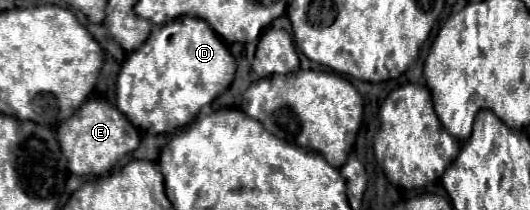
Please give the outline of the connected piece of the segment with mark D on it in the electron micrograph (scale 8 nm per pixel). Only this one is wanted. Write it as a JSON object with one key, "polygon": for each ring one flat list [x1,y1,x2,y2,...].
{"polygon":[[174,19,162,27,154,27,148,41,140,49,127,55,116,79,116,105,142,131,164,133,170,129,178,129,188,125,204,105,212,103,228,89,234,79,234,71,236,61,230,55,228,43,220,39,220,35,204,19]]}

